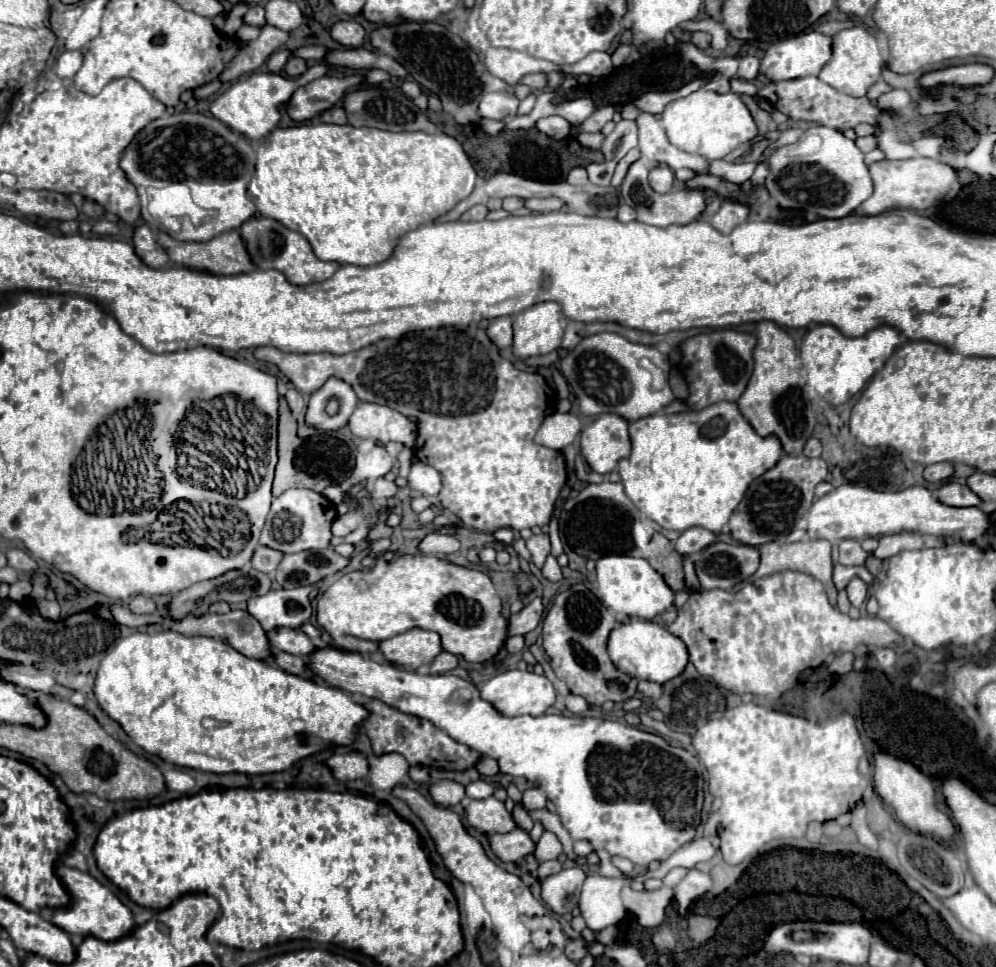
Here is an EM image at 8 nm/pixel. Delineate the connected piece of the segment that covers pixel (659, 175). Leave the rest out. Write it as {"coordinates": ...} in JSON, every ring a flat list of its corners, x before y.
{"coordinates":[[654,167,650,171,650,187,658,193,668,193,672,191,674,185,674,173,668,167]]}

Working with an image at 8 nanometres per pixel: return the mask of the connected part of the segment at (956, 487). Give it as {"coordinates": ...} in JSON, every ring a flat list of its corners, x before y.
{"coordinates":[[950,481,950,483,940,485,938,491,936,491,936,497,938,497,942,503,954,505,954,507,980,505,978,495,974,495,968,485,962,485,962,483,956,483,956,481]]}

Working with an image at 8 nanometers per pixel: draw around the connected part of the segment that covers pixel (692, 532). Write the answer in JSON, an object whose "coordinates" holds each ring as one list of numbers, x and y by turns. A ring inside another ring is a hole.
{"coordinates":[[692,527,686,529,678,541,676,541,676,551,682,555,694,555,700,553,702,549,706,549,708,545,712,545,716,541,716,533,702,529,702,527]]}

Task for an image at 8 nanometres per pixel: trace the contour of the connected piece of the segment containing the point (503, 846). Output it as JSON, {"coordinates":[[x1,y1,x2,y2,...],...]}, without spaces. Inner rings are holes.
{"coordinates":[[514,829,514,833,504,835,490,835,490,845,502,861,520,861,536,849,530,833,524,829]]}

